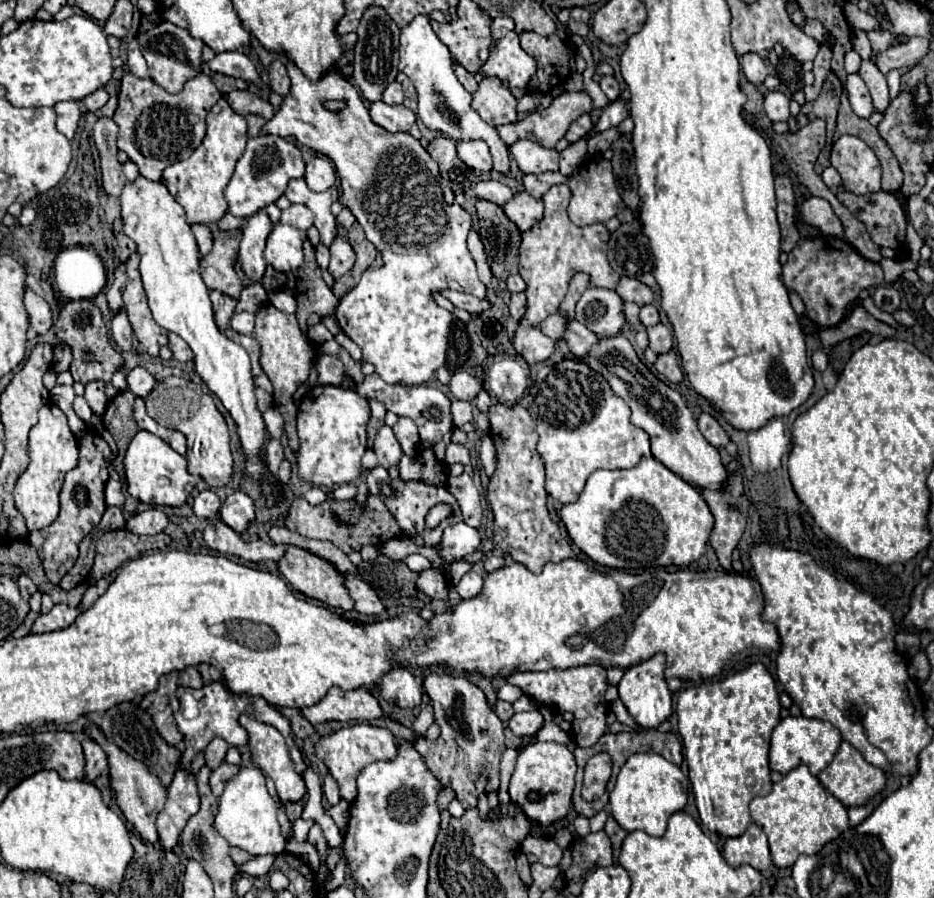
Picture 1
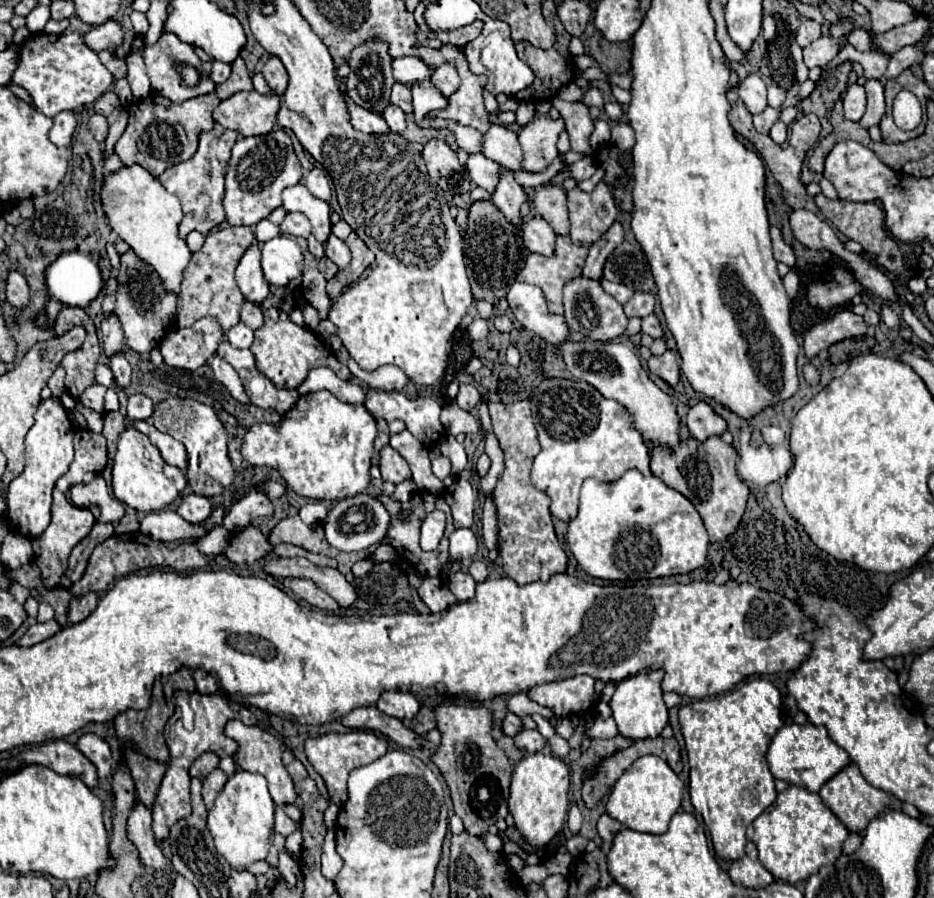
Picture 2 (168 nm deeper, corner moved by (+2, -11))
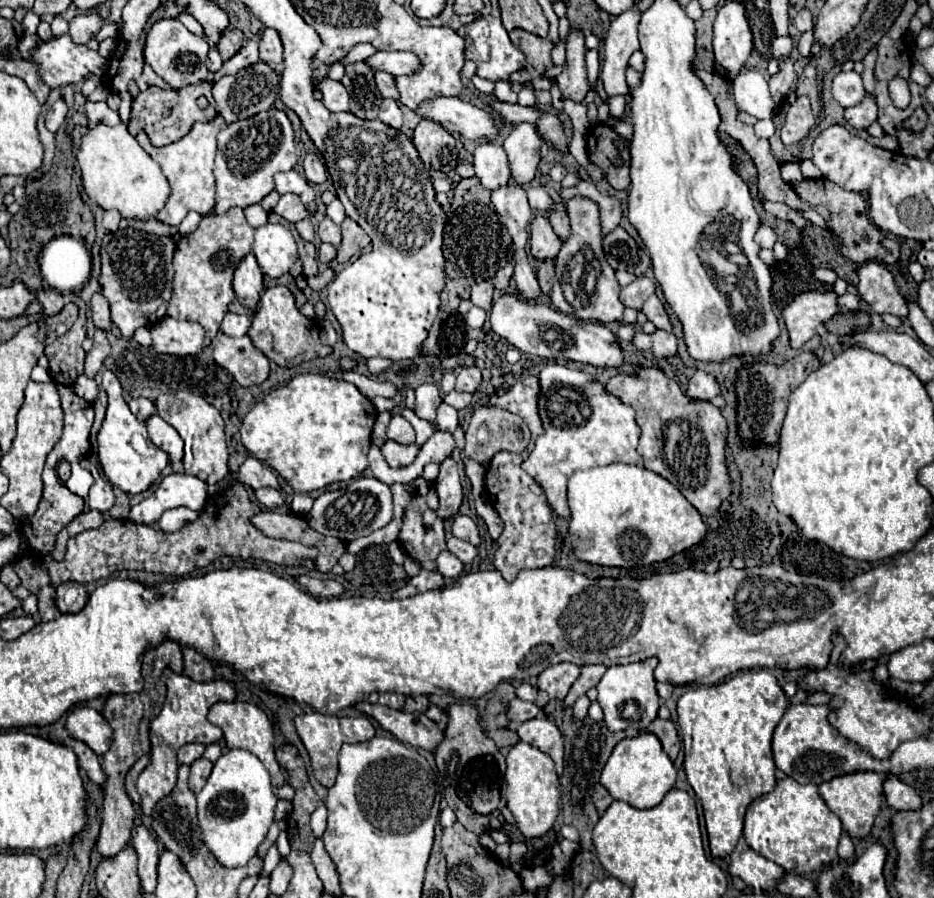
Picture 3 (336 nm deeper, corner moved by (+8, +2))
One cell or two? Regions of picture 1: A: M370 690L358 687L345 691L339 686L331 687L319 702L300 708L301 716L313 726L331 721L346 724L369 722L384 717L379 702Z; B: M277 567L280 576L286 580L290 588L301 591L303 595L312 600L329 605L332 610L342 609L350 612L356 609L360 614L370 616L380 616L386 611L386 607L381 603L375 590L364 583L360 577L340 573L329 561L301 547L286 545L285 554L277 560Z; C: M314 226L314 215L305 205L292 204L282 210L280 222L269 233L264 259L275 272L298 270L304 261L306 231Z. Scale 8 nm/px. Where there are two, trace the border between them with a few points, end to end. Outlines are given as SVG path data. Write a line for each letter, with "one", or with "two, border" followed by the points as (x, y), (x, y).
A: one
B: two, border (344, 574), (344, 583), (350, 597), (354, 601), (355, 608)
C: two, border (280, 222), (295, 226), (305, 232)

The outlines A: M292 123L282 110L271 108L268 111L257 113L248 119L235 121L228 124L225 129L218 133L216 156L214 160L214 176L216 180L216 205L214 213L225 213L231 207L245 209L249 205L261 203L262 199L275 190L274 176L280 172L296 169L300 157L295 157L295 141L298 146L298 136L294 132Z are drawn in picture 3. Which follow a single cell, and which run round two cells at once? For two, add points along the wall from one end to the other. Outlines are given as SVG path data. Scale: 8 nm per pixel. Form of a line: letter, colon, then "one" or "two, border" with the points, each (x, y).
A: one

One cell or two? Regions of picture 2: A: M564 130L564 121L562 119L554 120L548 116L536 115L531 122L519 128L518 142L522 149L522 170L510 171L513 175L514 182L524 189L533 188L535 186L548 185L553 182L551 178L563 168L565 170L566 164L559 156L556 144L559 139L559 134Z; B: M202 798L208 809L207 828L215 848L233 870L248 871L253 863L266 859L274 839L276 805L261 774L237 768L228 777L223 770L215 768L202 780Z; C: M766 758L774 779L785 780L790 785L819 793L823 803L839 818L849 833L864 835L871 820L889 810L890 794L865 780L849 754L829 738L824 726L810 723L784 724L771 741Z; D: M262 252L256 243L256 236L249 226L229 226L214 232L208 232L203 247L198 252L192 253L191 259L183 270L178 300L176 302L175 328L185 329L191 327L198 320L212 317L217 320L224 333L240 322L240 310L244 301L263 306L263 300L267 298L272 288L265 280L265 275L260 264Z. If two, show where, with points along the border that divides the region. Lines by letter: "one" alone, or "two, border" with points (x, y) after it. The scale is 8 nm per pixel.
A: two, border (559, 156), (542, 171), (529, 172), (523, 170)
B: two, border (228, 777), (218, 793), (209, 809)
C: two, border (851, 762), (831, 777), (818, 792)
D: two, border (255, 243), (244, 252), (235, 268), (236, 286), (244, 300)

